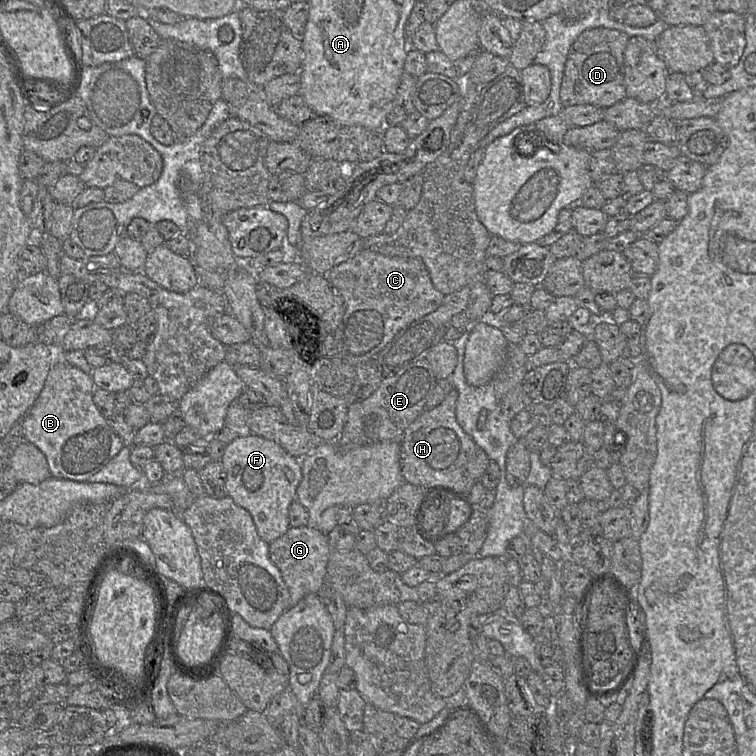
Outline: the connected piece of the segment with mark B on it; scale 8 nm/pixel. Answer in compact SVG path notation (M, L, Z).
M57 358L51 367L44 387L33 406L22 419L24 439L34 444L45 455L52 477L88 482L89 478L115 457L124 444L97 409L91 375Z

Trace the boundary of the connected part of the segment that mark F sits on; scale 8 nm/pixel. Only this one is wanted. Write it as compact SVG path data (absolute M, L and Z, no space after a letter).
M242 432L227 444L220 460L227 495L250 513L258 535L267 544L284 535L290 527L289 507L297 500L296 492L302 480L300 460L274 441L250 432Z

